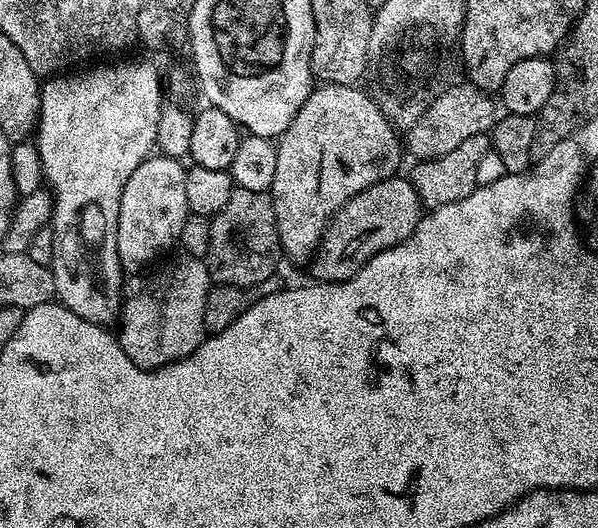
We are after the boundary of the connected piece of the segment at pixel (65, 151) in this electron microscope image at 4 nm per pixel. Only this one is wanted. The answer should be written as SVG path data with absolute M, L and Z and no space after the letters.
M129 62L126 66L109 66L106 70L89 70L86 74L77 74L81 72L65 72L60 76L50 77L48 80L41 82L41 117L37 120L37 128L35 131L35 145L39 156L41 157L42 172L44 174L44 181L47 183L48 189L53 195L53 216L51 219L51 229L53 232L53 261L51 263L51 269L53 271L53 288L58 299L63 300L63 305L67 307L71 312L75 312L75 316L79 316L83 320L87 320L91 324L96 326L103 326L106 328L112 327L118 321L121 312L121 292L123 289L123 271L121 268L121 261L119 260L119 254L117 252L117 225L119 224L119 204L121 203L121 197L123 196L123 188L127 184L127 180L131 176L131 172L135 172L135 168L139 168L139 164L150 157L151 151L154 149L157 140L157 125L159 124L159 116L163 109L163 101L161 102L161 88L163 92L163 78L157 75L157 70L149 62Z

